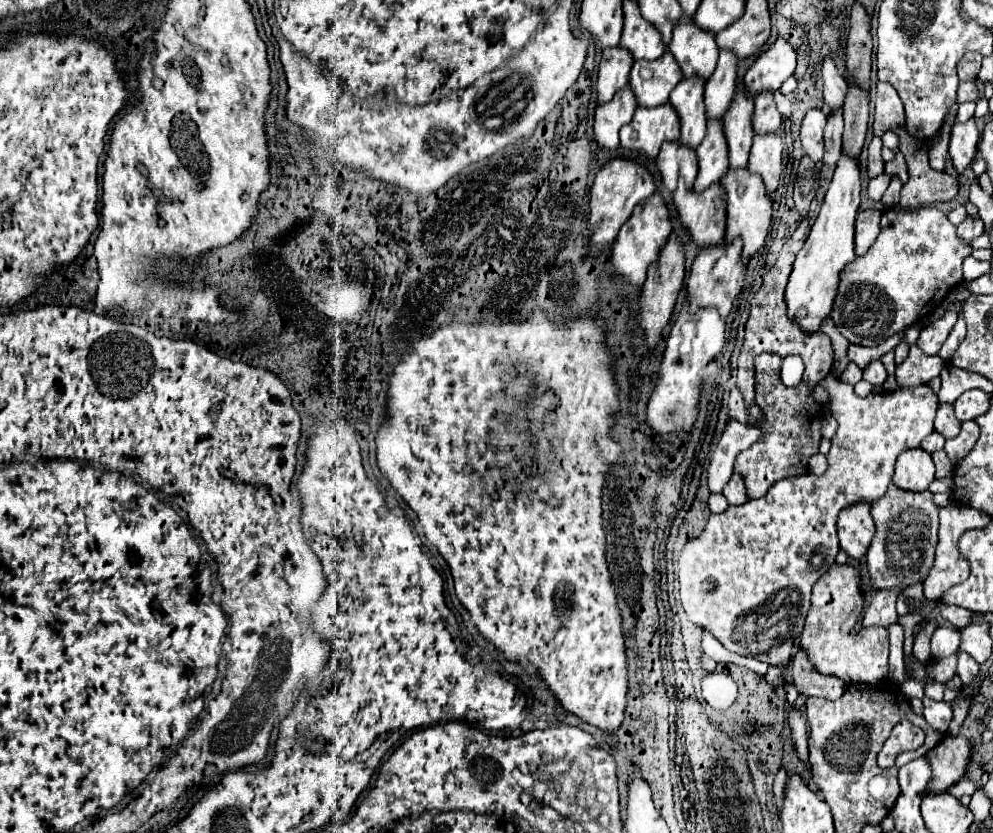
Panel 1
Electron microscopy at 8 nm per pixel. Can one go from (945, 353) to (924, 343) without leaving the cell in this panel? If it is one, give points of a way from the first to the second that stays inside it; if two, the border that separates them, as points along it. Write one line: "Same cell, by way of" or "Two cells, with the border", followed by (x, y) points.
Two cells, with the border (938, 356), (942, 345), (950, 336), (960, 315)

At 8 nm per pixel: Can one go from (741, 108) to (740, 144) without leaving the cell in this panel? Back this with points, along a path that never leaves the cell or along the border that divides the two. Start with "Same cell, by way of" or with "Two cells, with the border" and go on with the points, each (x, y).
Same cell, by way of (739, 127)

